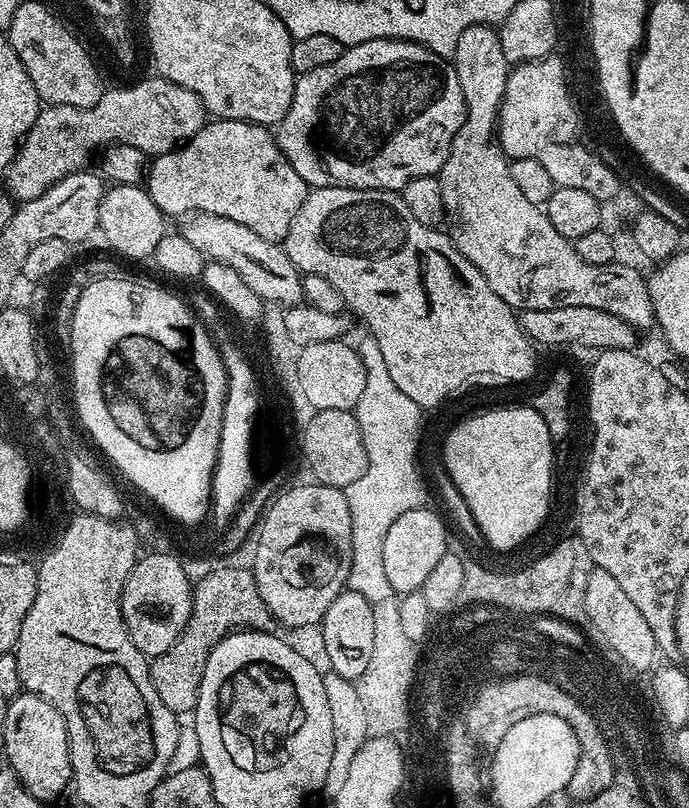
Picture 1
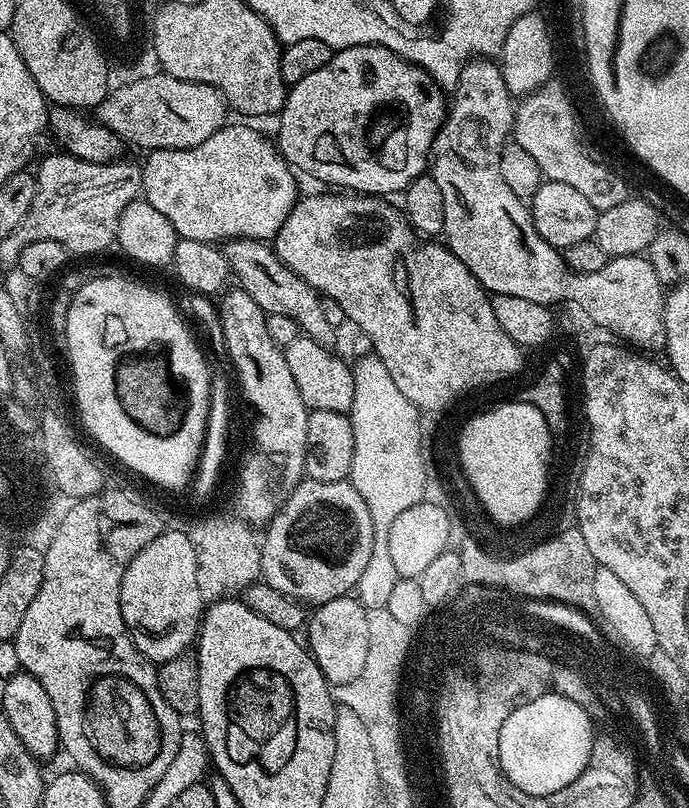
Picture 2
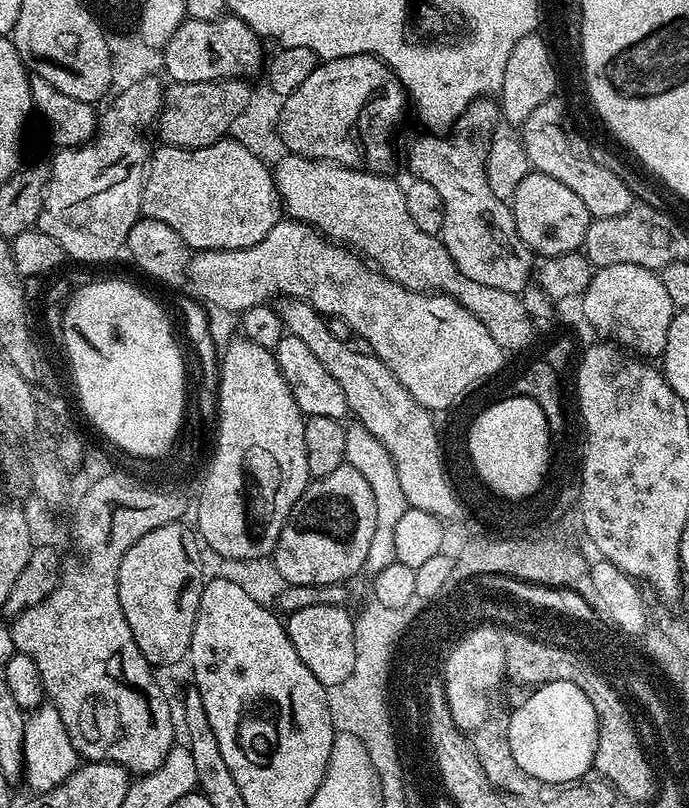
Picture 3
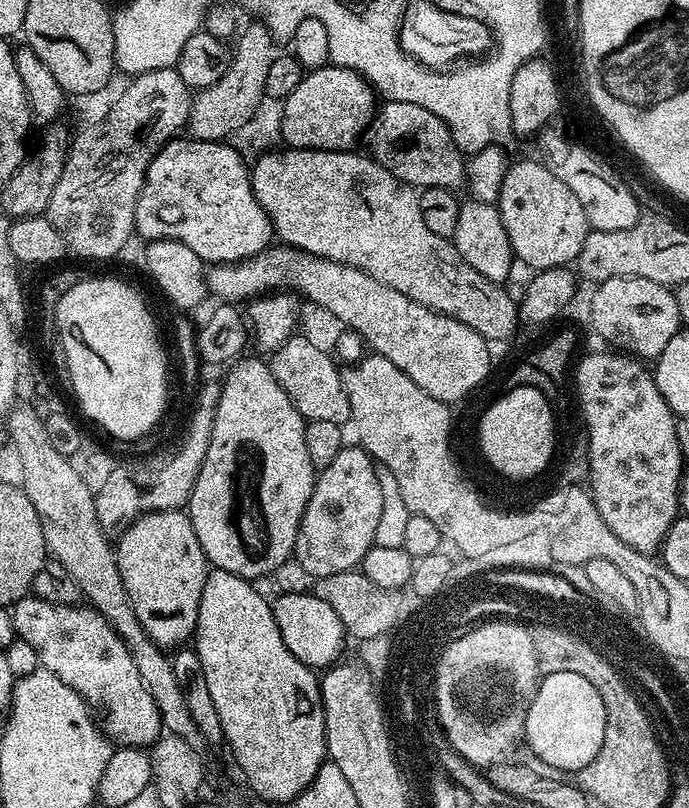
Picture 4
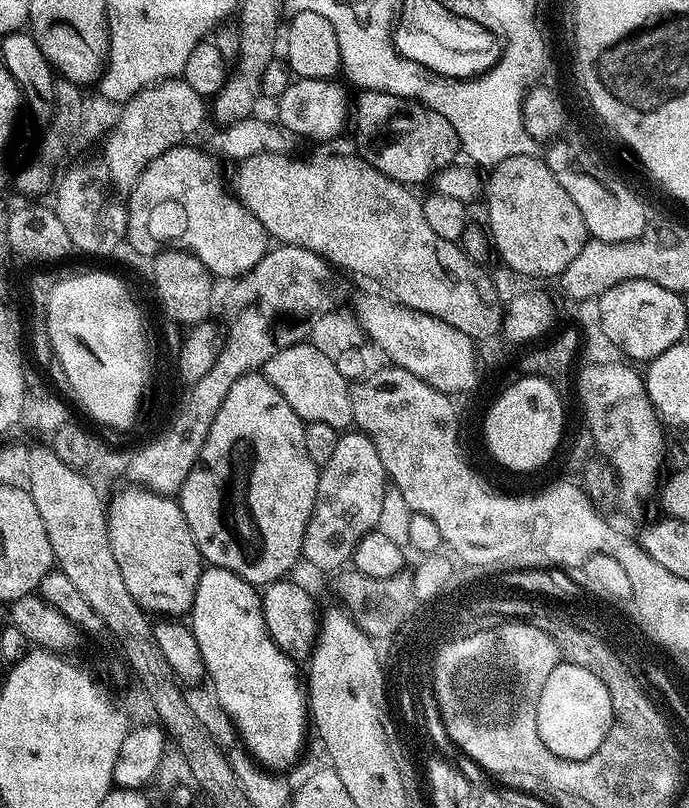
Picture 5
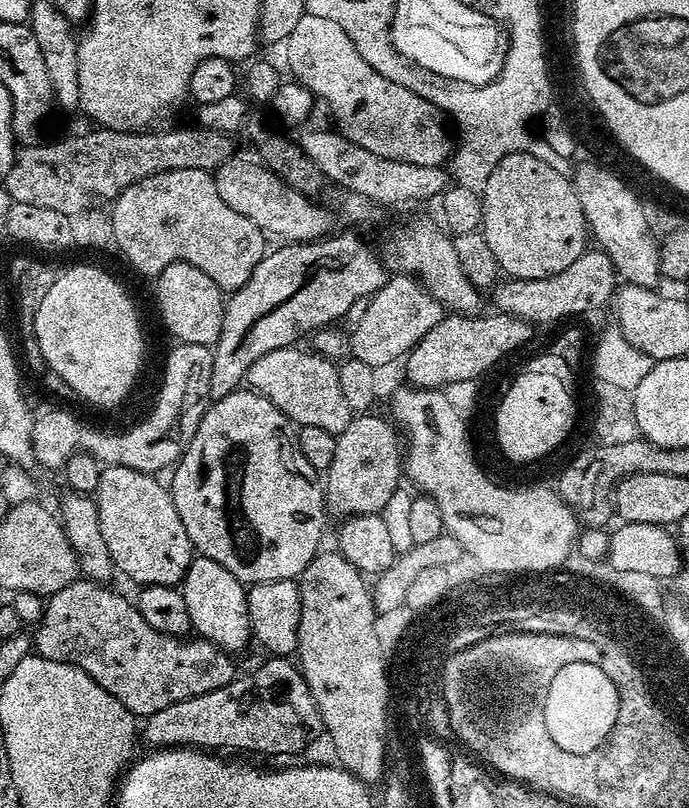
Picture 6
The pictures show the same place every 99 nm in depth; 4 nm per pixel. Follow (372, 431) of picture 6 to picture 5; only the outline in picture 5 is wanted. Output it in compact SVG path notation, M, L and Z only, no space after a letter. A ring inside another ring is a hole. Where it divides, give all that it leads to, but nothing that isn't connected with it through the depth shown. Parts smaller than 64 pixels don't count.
M359 430L341 434L330 462L320 468L316 505L304 535L303 559L314 562L327 574L343 569L364 535L376 531L384 489L389 484L382 458L378 458L378 450L371 438Z

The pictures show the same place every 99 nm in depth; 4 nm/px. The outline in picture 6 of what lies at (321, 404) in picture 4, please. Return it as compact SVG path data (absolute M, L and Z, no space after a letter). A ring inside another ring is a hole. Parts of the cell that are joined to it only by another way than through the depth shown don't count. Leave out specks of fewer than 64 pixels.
M304 346L279 348L270 350L270 354L262 354L262 358L250 366L246 377L247 387L274 402L274 406L278 406L278 410L282 410L282 414L286 414L300 428L318 426L321 430L338 434L350 426L354 415L342 394L338 367L328 361L327 355L315 350L307 352L300 347Z

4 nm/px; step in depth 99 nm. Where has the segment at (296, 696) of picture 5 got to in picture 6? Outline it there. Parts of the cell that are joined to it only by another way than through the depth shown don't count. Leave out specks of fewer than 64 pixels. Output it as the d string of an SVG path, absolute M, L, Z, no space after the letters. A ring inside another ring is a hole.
M197 555L186 570L182 581L190 622L197 637L209 640L229 654L237 654L253 639L248 617L248 593L238 577L230 574L226 566L210 558Z

